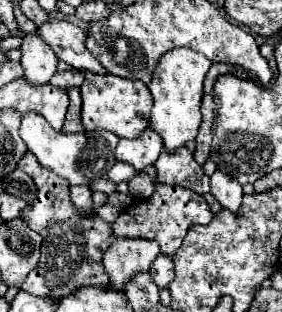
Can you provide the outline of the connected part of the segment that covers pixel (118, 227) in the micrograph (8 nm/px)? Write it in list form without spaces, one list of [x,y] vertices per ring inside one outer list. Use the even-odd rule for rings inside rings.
[[[156,184],[156,192],[148,200],[148,204],[138,200],[138,204],[134,202],[134,204],[126,206],[126,210],[112,224],[112,230],[114,230],[114,236],[142,236],[142,238],[156,240],[162,248],[162,254],[172,258],[174,252],[178,250],[178,246],[182,244],[188,228],[194,224],[210,222],[210,216],[212,216],[212,212],[208,210],[208,204],[202,196],[190,192],[182,186],[176,188],[176,186]]]

